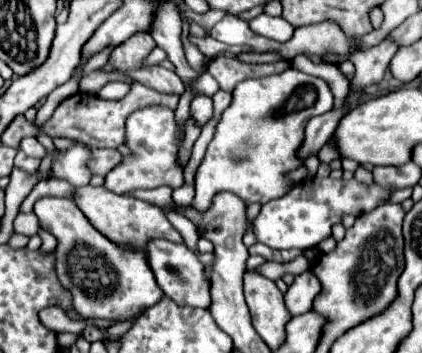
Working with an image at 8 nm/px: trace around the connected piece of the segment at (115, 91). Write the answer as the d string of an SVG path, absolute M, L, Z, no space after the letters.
M109 82L97 92L97 96L105 98L105 100L119 100L121 96L125 96L127 88L129 88L127 82Z

